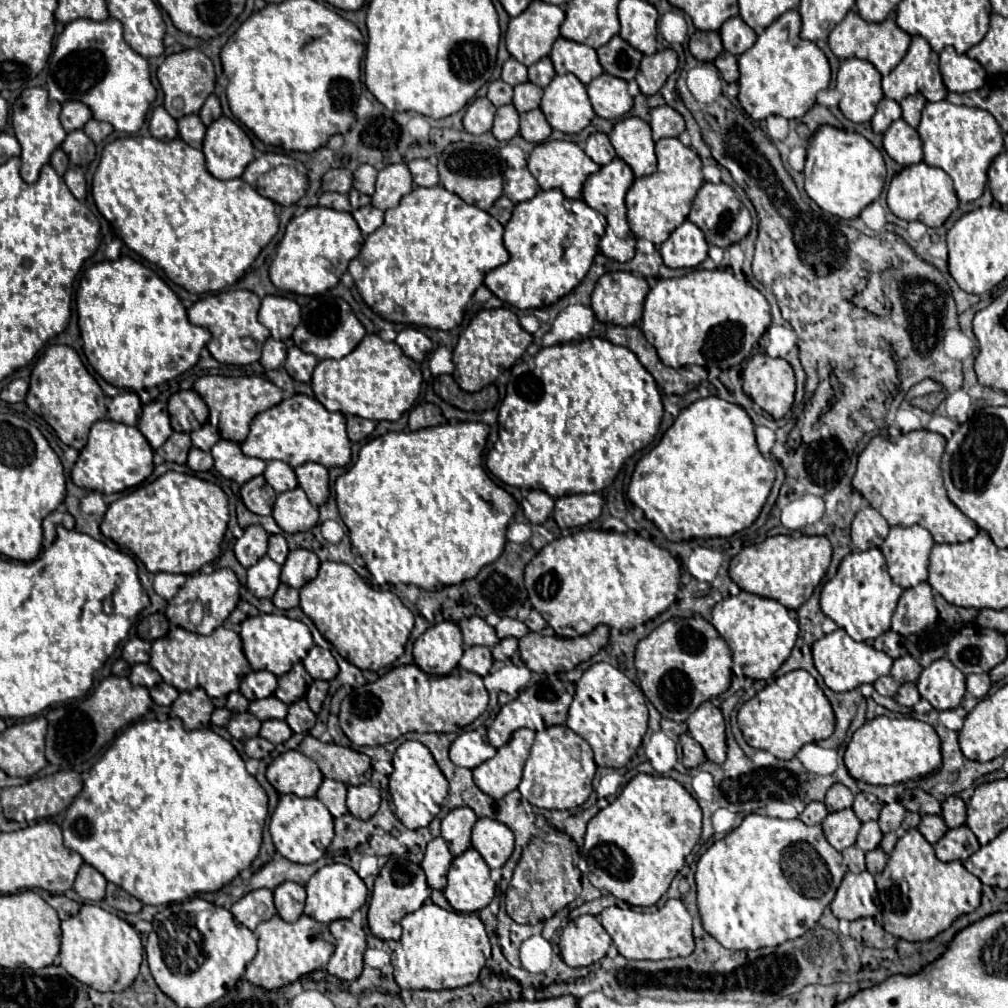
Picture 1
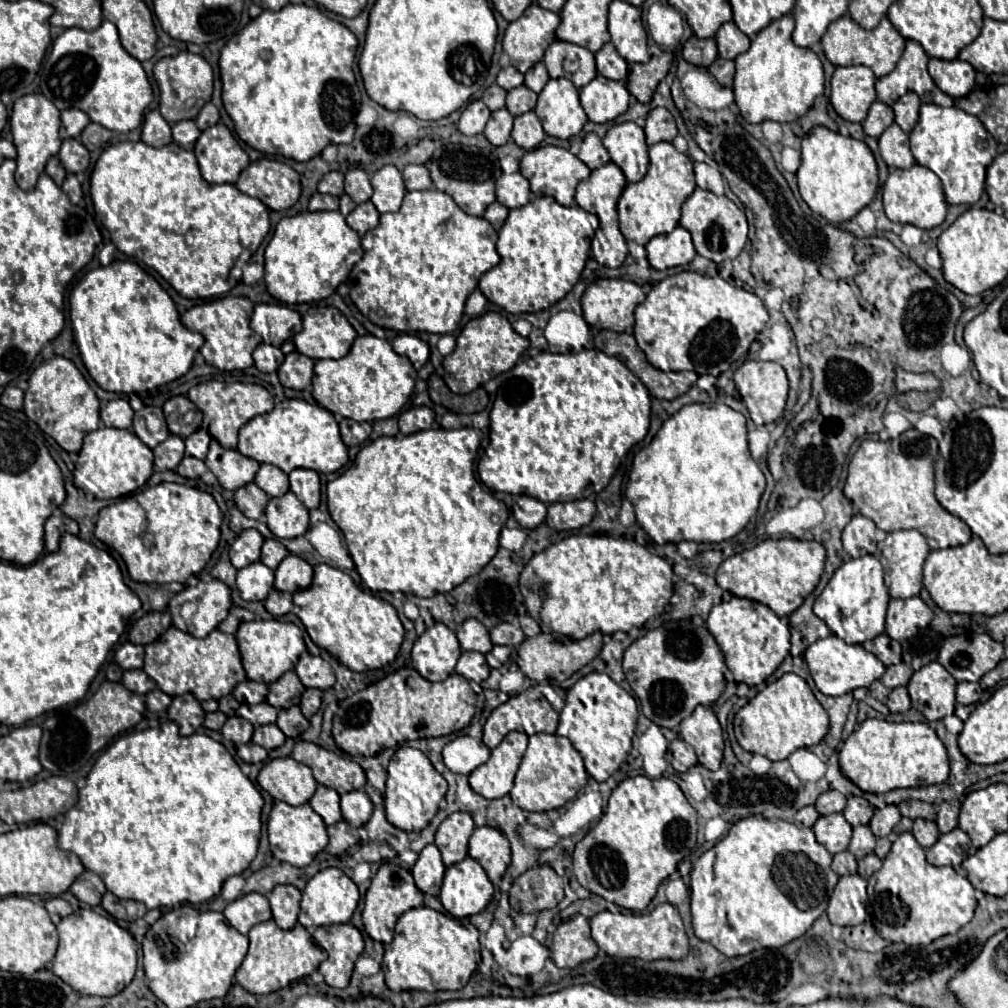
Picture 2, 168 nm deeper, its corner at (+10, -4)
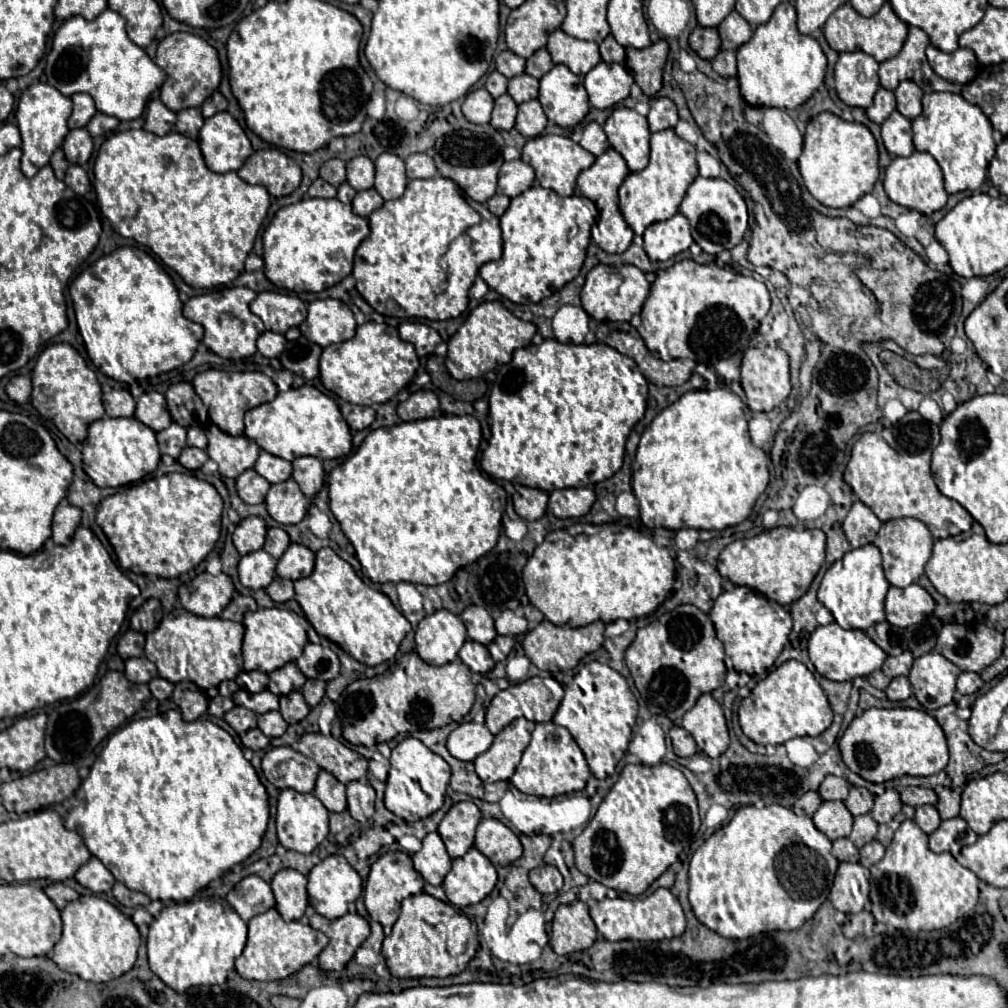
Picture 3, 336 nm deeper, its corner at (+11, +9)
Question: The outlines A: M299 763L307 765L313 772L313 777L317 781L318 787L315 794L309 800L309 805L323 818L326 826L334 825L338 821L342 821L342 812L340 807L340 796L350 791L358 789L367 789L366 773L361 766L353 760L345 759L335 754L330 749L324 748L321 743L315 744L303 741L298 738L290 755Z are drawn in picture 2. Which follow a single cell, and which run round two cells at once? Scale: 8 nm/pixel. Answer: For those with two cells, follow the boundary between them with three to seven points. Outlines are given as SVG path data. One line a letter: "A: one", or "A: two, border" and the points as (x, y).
A: two, border (318, 784), (330, 786), (339, 796)

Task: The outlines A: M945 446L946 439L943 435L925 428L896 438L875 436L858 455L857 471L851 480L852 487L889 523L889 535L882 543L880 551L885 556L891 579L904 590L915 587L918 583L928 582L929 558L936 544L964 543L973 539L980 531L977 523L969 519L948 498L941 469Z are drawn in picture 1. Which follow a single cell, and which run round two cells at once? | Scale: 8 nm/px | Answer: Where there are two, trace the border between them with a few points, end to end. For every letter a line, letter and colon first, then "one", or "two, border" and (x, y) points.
A: two, border (890, 527), (893, 525), (908, 526), (915, 523), (920, 524), (930, 534), (935, 544)

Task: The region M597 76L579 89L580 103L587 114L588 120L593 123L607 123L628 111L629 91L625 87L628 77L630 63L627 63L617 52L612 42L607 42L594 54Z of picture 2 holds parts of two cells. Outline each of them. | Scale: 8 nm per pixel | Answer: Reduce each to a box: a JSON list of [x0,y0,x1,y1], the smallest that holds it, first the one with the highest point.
[[594,42,630,82],[579,75,629,123]]

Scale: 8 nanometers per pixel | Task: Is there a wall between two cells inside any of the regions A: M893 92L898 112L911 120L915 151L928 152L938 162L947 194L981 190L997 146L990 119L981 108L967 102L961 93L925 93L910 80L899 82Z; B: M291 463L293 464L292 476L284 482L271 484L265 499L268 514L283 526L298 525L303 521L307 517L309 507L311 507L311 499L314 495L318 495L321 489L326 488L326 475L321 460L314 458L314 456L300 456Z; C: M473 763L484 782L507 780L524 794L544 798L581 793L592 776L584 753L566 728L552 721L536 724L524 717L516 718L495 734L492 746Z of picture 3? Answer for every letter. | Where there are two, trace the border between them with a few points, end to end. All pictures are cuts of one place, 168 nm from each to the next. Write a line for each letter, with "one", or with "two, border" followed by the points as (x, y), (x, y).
A: two, border (924, 92), (921, 100), (921, 111), (911, 121)
B: two, border (291, 476), (299, 488), (310, 499)
C: two, border (536, 724), (531, 738), (521, 754), (521, 758), (509, 777), (509, 781)

